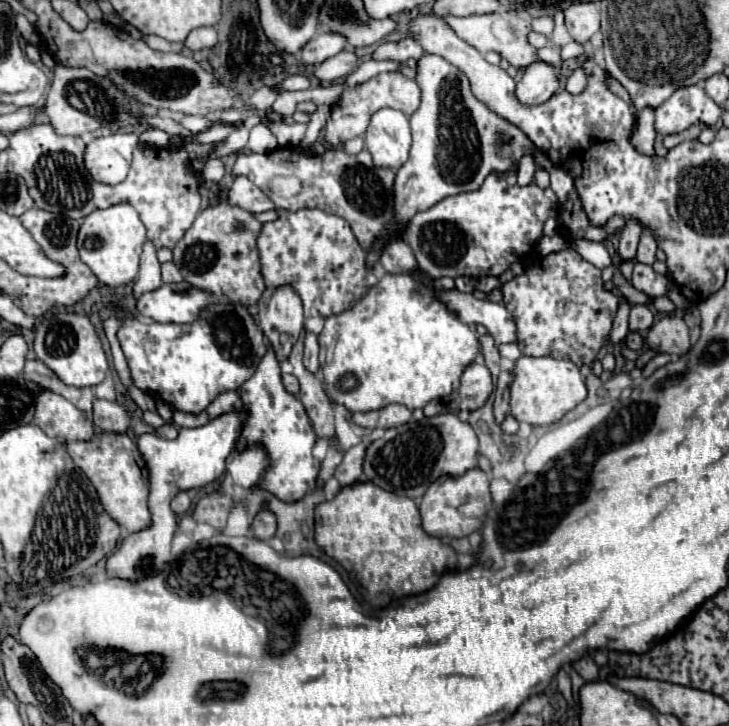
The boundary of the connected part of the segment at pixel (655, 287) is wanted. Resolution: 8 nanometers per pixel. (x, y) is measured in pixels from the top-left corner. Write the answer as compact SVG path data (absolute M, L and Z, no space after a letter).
M636 262L634 272L632 272L632 286L652 298L664 296L666 294L666 278L658 272L652 270L652 266L648 264L640 264Z

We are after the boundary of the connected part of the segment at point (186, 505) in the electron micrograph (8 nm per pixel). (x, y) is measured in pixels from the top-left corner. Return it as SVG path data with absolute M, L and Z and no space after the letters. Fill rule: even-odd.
M178 492L174 498L172 498L172 502L170 502L170 508L176 512L176 514L186 514L188 510L190 510L190 498L188 498L188 494L186 492Z

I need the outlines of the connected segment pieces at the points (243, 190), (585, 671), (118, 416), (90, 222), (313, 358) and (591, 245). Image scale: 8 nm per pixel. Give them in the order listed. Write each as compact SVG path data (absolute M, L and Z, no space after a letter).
M238 176L236 182L232 184L228 192L228 202L242 206L244 210L250 210L256 214L266 212L266 210L276 210L274 202L258 186L254 186L254 182L250 182L244 176Z
M590 656L574 662L572 666L574 666L574 670L576 670L586 682L596 682L596 680L598 680L598 666L596 666L596 662L594 662Z
M94 400L94 424L102 432L126 432L132 424L132 414L118 402Z
M116 204L106 210L94 210L84 218L78 234L80 258L90 266L100 284L118 288L130 284L138 274L140 254L146 242L146 228L142 226L138 212L130 204Z
M308 334L306 342L304 342L304 366L310 372L318 372L320 370L320 362L318 362L318 338L314 334Z
M574 242L572 246L578 250L578 254L582 254L582 258L592 262L600 270L612 266L612 258L610 258L608 250L602 244L596 244L596 242Z

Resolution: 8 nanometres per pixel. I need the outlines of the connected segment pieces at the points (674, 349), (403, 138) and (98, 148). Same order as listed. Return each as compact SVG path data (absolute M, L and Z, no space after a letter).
M680 314L662 316L648 332L648 344L656 352L682 356L690 350L688 326Z
M378 110L366 132L366 148L376 166L398 170L406 162L410 150L408 118L398 110Z
M110 134L90 140L84 150L86 170L96 182L120 184L130 170L132 150L136 144L136 134Z

